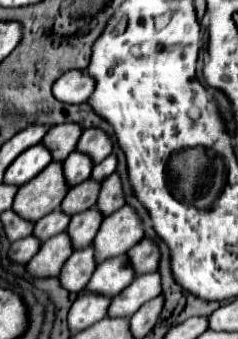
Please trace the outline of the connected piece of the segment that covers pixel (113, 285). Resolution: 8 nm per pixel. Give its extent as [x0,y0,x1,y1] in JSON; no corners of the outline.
[86,254,136,296]

